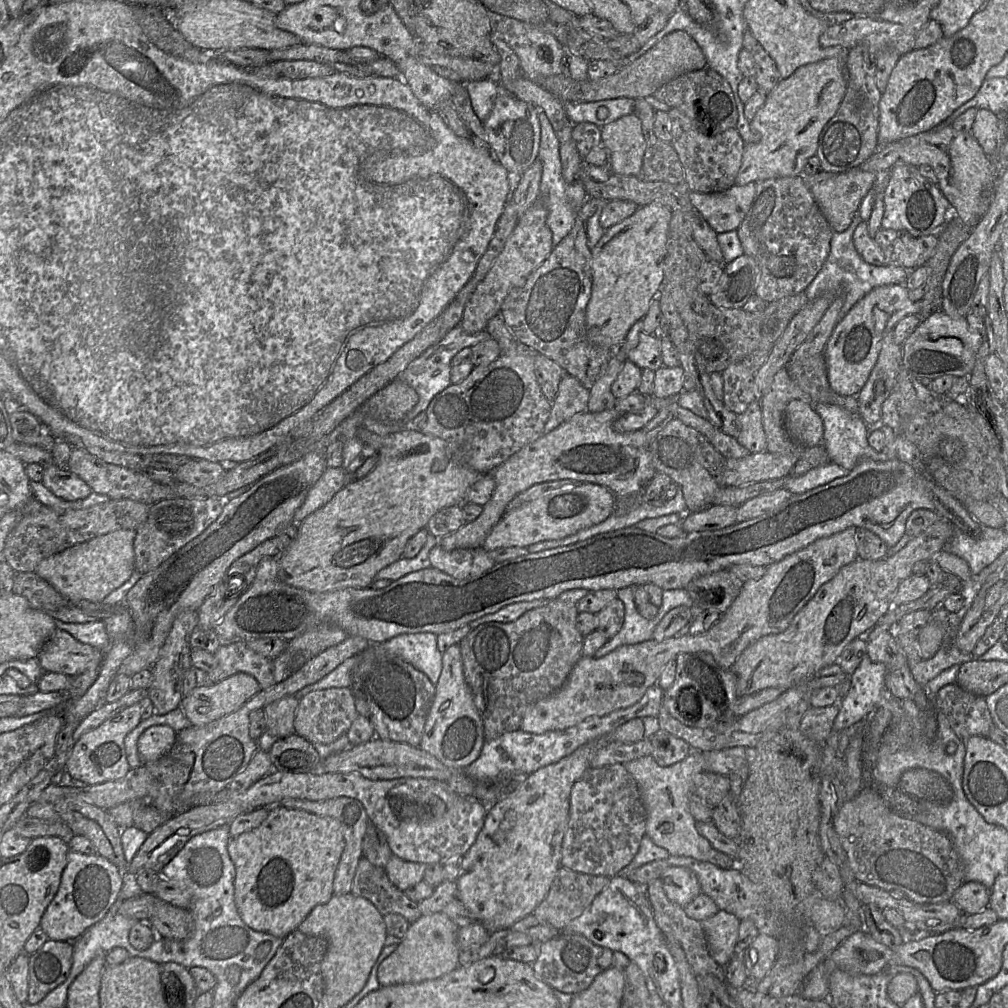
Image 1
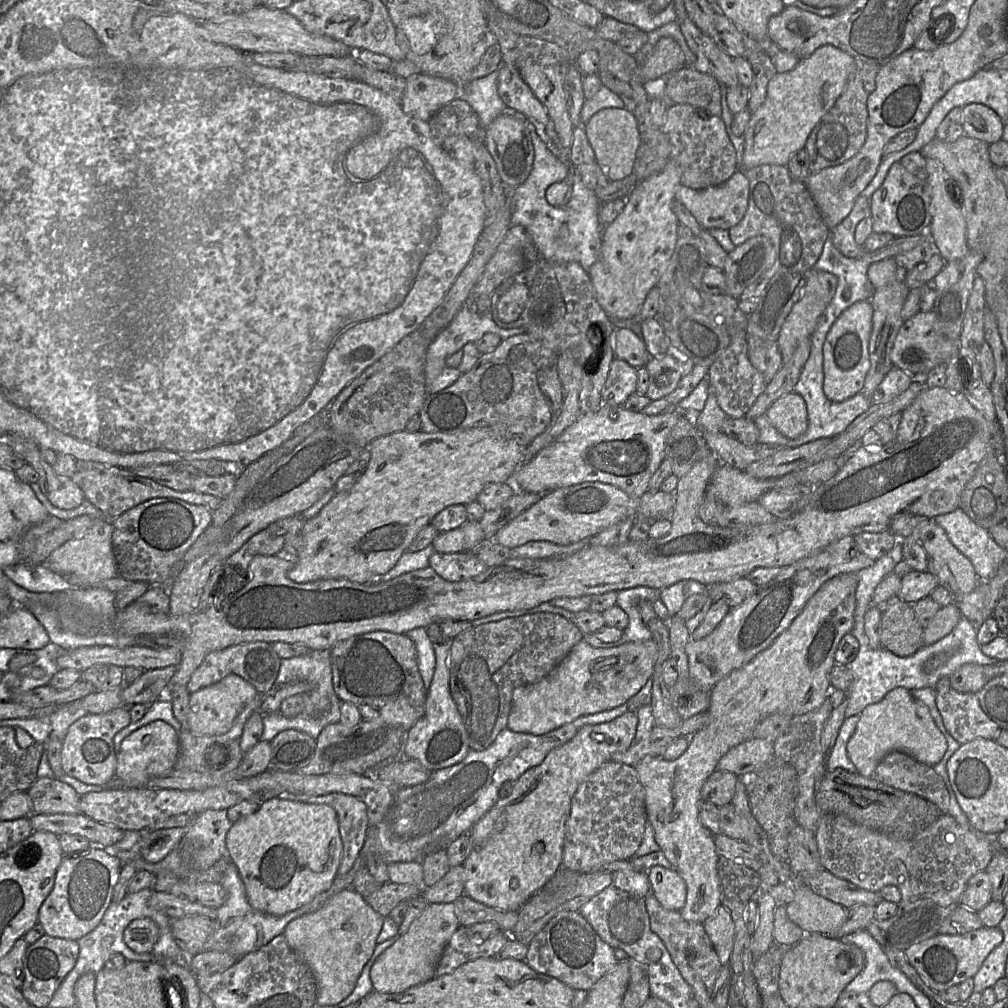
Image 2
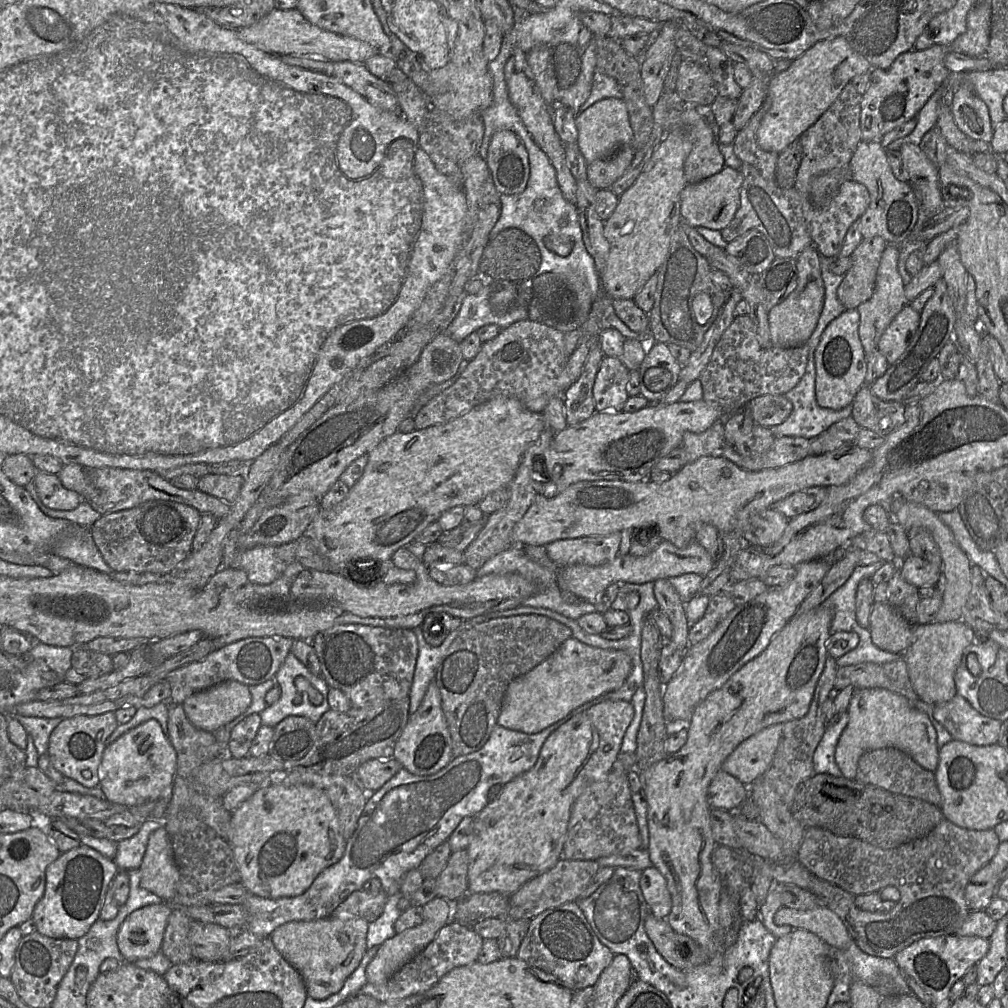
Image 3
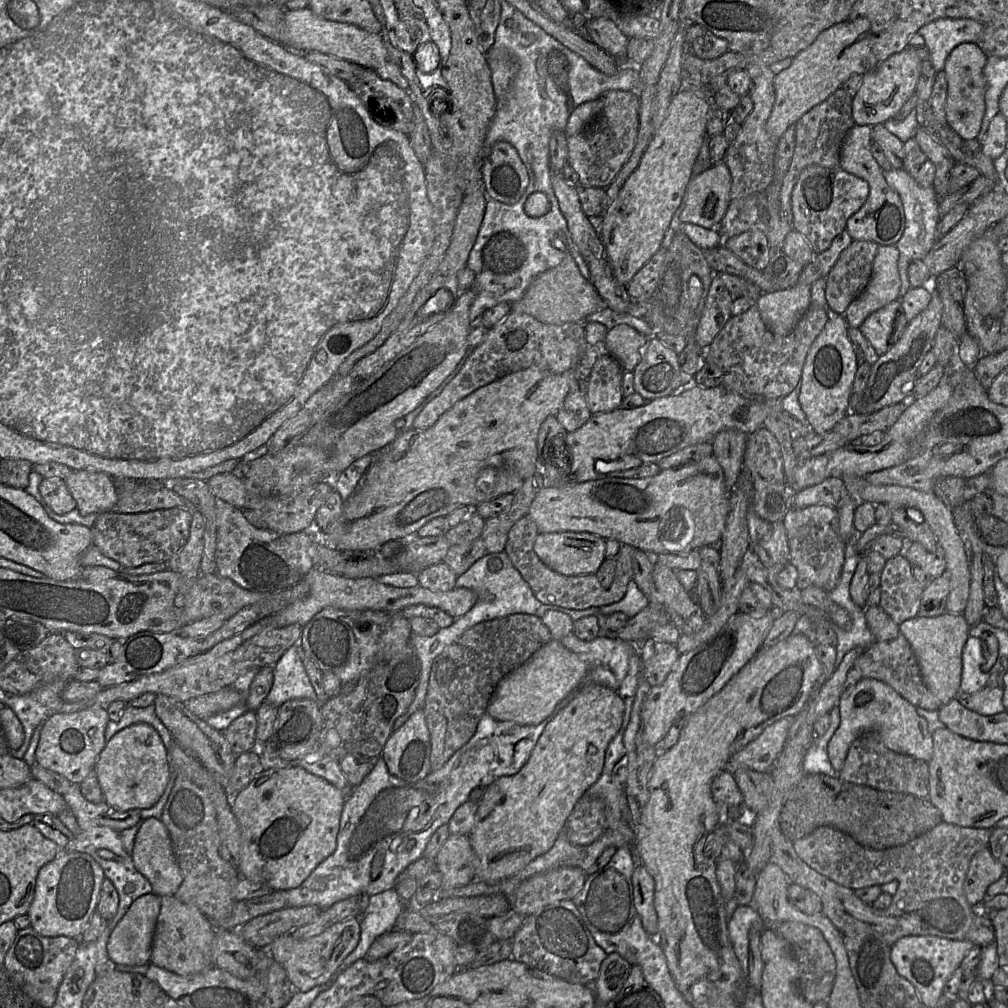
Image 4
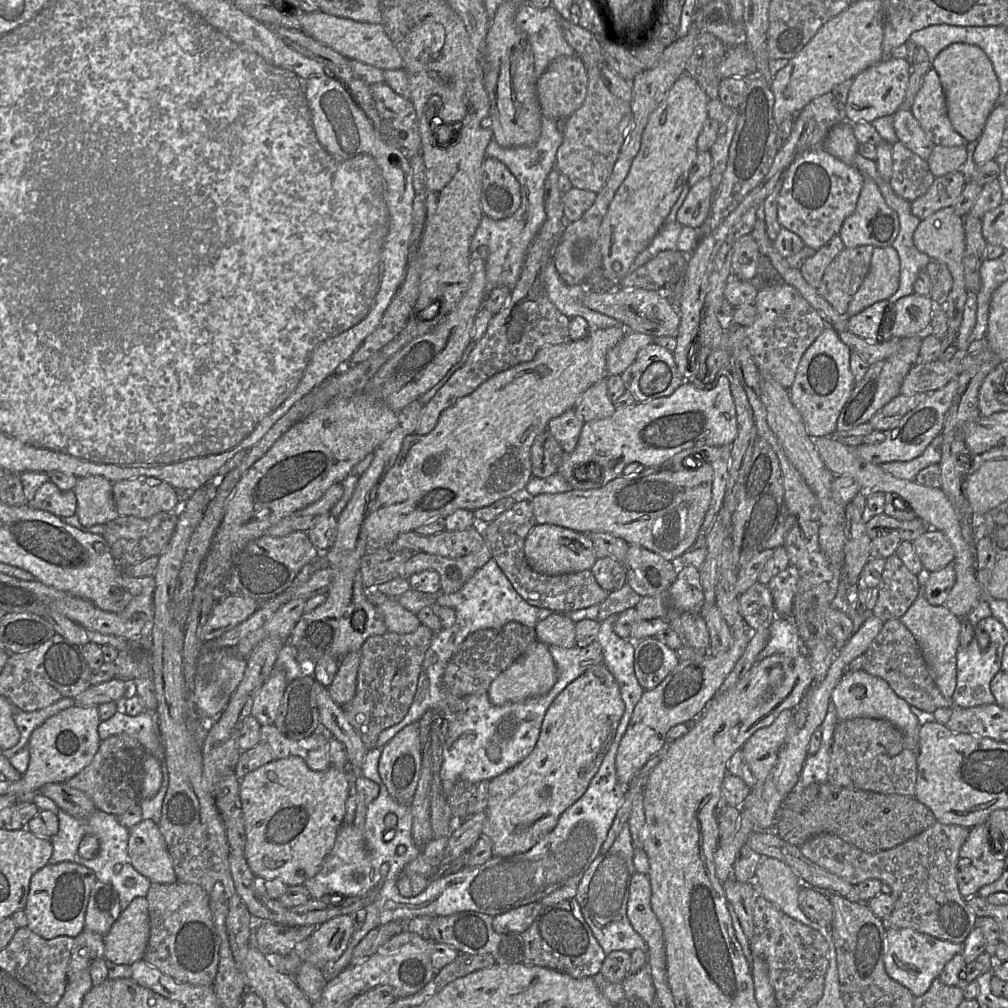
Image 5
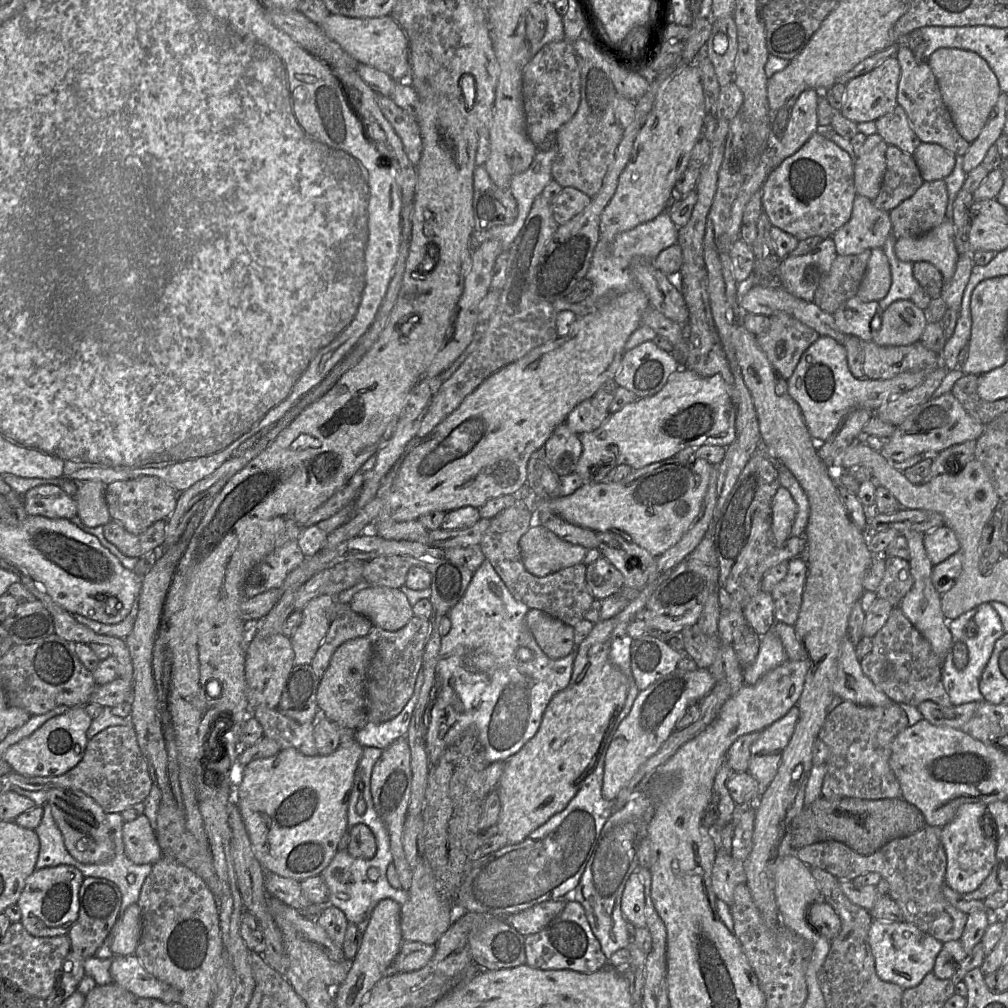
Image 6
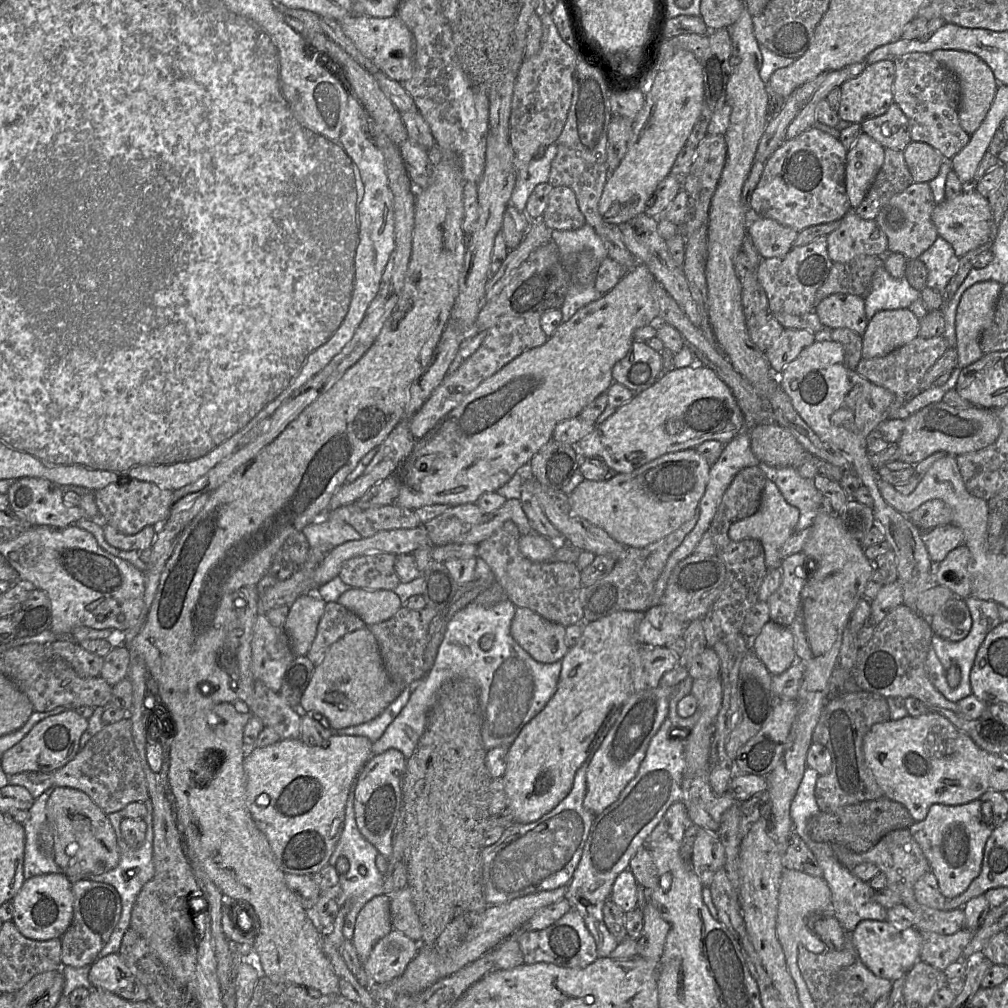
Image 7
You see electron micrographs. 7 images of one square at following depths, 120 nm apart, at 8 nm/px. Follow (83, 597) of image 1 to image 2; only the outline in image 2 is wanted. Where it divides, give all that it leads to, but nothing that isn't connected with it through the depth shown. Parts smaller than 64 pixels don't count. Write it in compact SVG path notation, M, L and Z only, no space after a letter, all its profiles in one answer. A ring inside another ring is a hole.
M96 519L93 525L80 536L71 539L54 550L46 560L46 566L54 573L73 575L80 581L80 587L91 587L96 583L118 575L112 548L113 527L110 520Z

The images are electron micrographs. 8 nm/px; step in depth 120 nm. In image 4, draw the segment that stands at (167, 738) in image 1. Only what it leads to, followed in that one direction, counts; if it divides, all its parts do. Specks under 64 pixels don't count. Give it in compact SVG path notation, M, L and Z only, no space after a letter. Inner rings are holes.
M146 723L131 725L108 741L94 767L105 803L114 810L152 807L163 794L169 779L169 751L158 733Z

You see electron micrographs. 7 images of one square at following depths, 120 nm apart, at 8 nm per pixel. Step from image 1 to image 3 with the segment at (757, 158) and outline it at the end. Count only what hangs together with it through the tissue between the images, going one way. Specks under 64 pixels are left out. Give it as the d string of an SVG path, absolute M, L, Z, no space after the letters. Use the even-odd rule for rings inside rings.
M844 37L819 41L791 66L774 74L768 84L768 109L757 130L757 143L765 151L779 153L813 125L857 75L870 72L869 62Z

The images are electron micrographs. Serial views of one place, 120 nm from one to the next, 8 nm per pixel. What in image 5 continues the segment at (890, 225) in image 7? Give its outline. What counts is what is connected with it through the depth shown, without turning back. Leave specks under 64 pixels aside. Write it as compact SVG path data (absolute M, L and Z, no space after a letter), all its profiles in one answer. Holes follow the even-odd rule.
M960 170L936 177L929 189L911 202L911 212L926 219L942 208L953 206L966 183Z

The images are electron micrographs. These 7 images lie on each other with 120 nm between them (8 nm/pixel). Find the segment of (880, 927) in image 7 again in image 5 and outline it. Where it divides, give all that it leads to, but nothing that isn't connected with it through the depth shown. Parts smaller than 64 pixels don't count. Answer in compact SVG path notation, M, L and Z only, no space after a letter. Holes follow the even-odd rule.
M887 927L886 940L887 950L884 956L884 966L887 974L908 988L915 997L924 995L933 980L939 978L947 962L963 951L962 944L940 940L911 928Z

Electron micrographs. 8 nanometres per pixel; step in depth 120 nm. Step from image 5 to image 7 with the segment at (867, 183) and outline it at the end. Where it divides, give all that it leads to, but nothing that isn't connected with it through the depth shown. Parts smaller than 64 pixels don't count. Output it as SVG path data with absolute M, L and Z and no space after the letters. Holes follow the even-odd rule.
M850 209L840 225L826 237L833 263L846 263L865 255L885 256L888 252L887 236L875 220L861 218L854 209Z

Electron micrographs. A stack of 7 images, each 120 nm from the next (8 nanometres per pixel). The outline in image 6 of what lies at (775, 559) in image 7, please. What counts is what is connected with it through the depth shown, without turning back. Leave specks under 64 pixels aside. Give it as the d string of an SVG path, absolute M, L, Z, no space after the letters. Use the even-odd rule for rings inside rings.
M779 487L772 502L772 534L774 547L780 547L790 536L797 506L789 491Z

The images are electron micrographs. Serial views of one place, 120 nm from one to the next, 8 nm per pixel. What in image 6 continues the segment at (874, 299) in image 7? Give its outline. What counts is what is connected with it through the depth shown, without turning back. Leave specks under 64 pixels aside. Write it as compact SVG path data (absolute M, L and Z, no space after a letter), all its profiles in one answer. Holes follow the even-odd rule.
M890 233L883 246L890 264L892 283L886 297L879 301L881 310L885 310L897 300L910 299L913 293L921 287L913 275L913 263L901 261L897 258L894 251L897 240Z

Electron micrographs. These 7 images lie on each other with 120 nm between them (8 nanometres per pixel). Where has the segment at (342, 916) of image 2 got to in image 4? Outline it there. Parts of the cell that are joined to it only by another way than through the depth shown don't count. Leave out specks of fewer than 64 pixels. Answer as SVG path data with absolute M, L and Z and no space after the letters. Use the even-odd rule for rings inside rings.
M353 916L337 922L308 939L296 939L291 933L280 935L267 950L273 959L283 966L293 988L307 992L326 983L343 960L356 948L361 933L360 917Z

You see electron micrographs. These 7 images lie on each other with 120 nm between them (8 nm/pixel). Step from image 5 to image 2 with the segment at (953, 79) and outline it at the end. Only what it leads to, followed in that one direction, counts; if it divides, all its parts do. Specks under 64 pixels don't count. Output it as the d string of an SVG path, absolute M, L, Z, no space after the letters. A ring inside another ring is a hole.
M970 103L962 107L964 135L980 139L988 145L1002 140L1005 121L990 107Z

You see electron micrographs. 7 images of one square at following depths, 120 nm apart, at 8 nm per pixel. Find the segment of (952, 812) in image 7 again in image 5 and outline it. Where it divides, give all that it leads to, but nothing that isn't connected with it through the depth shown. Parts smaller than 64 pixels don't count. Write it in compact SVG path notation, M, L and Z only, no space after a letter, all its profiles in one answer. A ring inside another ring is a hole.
M981 824L970 829L960 849L957 864L958 888L964 899L996 880L1004 870L1005 861L994 855L989 845L989 829Z

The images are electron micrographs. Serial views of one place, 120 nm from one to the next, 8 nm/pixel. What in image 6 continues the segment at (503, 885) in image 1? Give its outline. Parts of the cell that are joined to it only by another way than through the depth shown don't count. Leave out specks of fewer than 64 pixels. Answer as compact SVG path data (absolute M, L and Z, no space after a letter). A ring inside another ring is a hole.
M614 617L594 624L589 635L575 649L576 657L568 686L549 702L537 733L504 763L504 771L496 788L501 802L496 828L506 844L522 842L553 815L565 809L583 780L596 767L600 756L605 755L629 689L628 678L609 659L614 626Z

